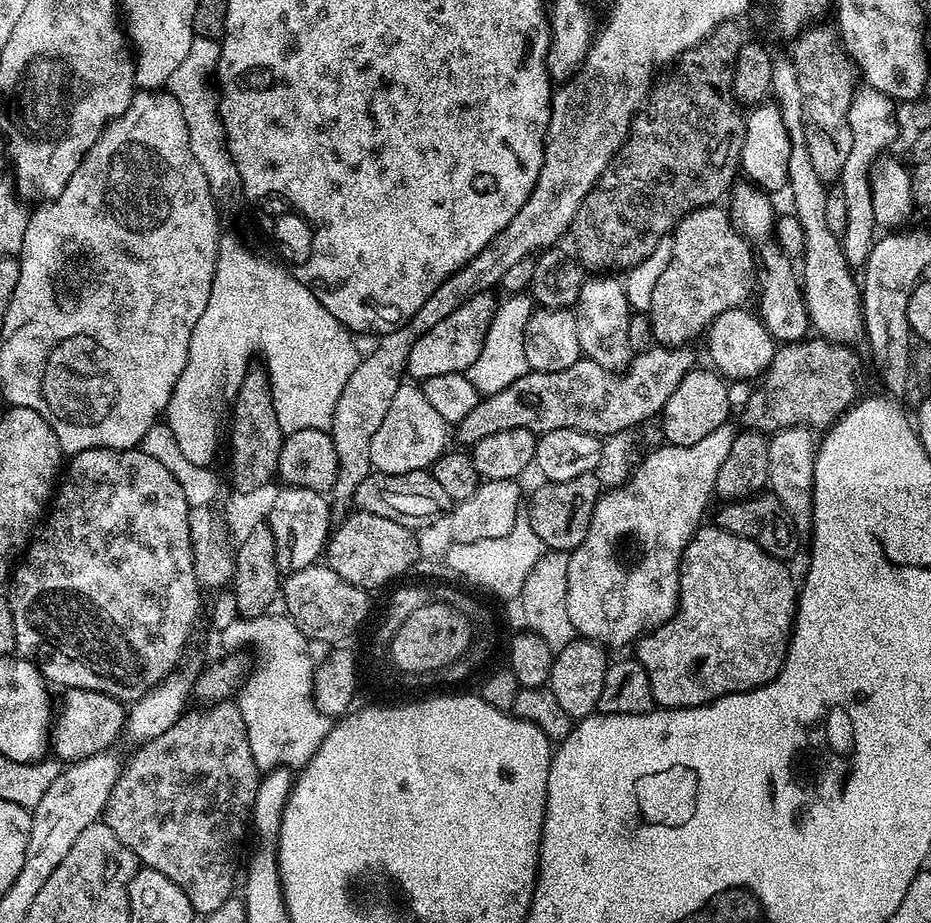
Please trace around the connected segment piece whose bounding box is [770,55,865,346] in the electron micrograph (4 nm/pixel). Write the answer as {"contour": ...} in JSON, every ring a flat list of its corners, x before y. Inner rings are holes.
{"contour":[[777,55,773,59,773,82,770,93,771,99,781,110,782,120,785,122,786,133,790,140,790,158,787,178,787,191,792,191,792,208,796,211,795,223,804,235,804,246,802,261,804,260,804,280,802,276,802,291,804,294,804,305,808,308,808,319,811,327,816,328,821,337,832,341,833,344,846,344,856,346,856,343,865,339,863,310,861,308,861,285,857,277,851,276,849,265,844,259,841,241,826,226,826,202,828,193,825,181,814,174,814,164,810,162,809,151,806,150,804,138,804,107,802,106,802,86,798,86,798,74,794,70,791,59,787,55]]}

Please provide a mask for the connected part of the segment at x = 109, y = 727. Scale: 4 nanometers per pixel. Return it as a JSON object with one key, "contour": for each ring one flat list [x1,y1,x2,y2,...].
{"contour":[[69,688,63,695,64,713,61,716,59,713,58,723,50,736,50,748,55,759,61,762,75,762,90,758,99,752,109,751,113,747,112,743,121,739,126,719,126,708,121,701,98,690,81,688]]}

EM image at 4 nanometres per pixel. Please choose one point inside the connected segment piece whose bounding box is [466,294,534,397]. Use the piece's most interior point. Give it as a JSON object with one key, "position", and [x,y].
{"position":[502,359]}

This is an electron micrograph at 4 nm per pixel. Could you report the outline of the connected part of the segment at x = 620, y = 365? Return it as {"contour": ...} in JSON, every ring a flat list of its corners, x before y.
{"contour":[[596,274,593,280,585,279,580,286,580,293,574,305,576,318,576,337,581,353,585,357,598,362,611,372,623,373,628,367,634,353,630,348,627,334,630,309,628,296,624,288,615,280,612,274]]}

